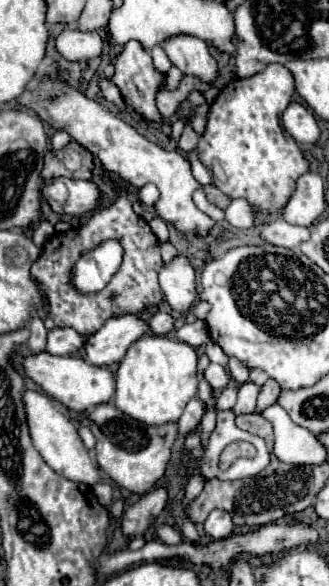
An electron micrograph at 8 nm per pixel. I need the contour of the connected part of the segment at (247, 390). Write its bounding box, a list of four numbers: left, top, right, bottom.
[232,382,258,414]

